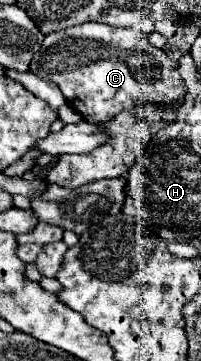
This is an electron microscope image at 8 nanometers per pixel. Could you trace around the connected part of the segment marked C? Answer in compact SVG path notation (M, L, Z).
M86 22L48 34L40 52L32 58L30 72L58 84L68 104L92 124L112 120L118 112L132 110L134 104L166 102L168 110L162 114L160 124L164 126L174 120L172 106L174 100L182 96L182 80L176 74L176 62L170 60L162 48L154 48L148 36L138 30L100 22Z

